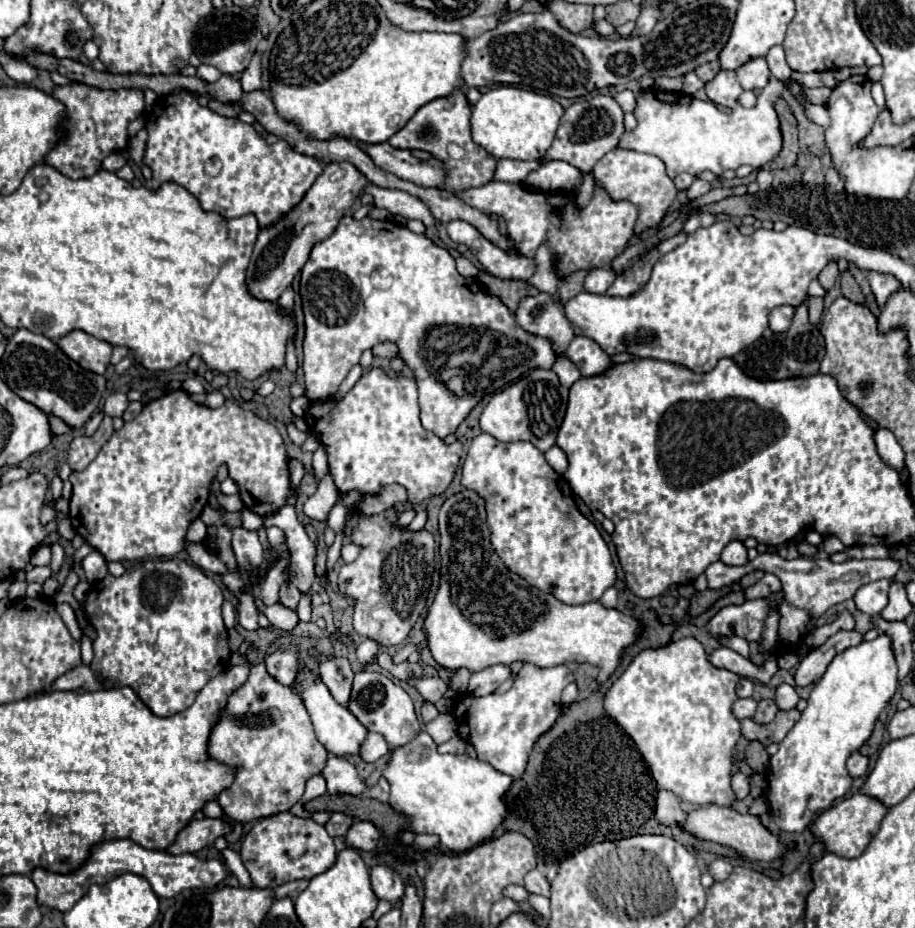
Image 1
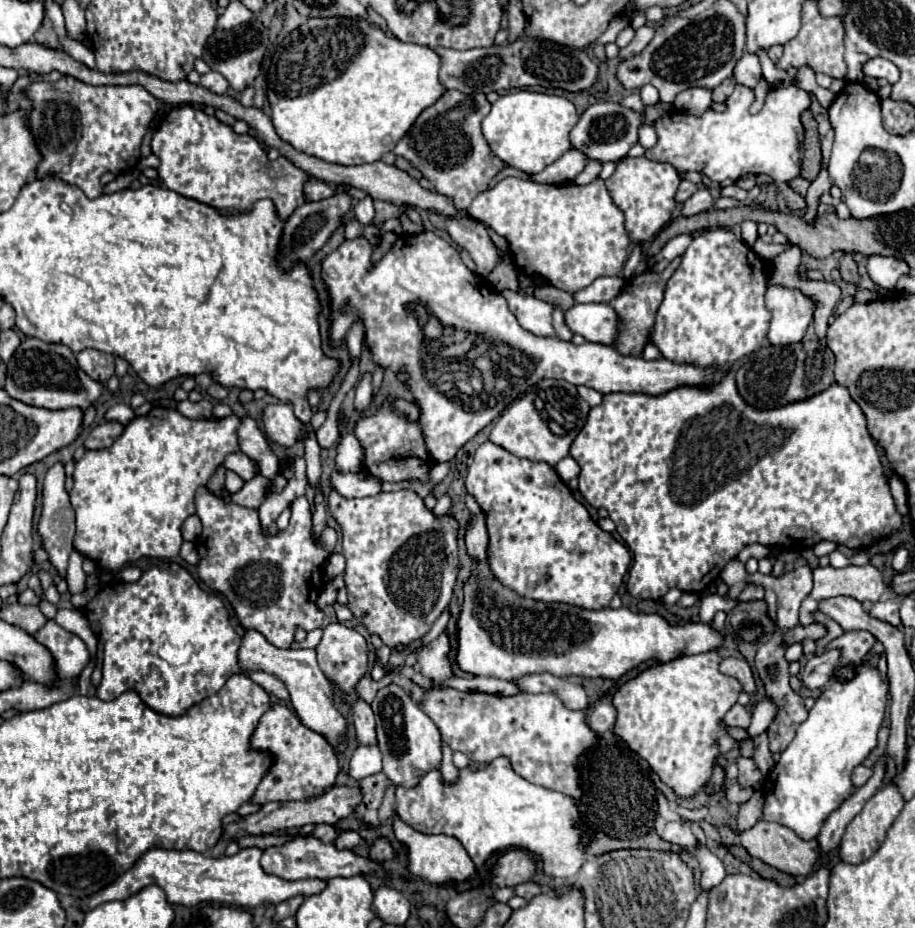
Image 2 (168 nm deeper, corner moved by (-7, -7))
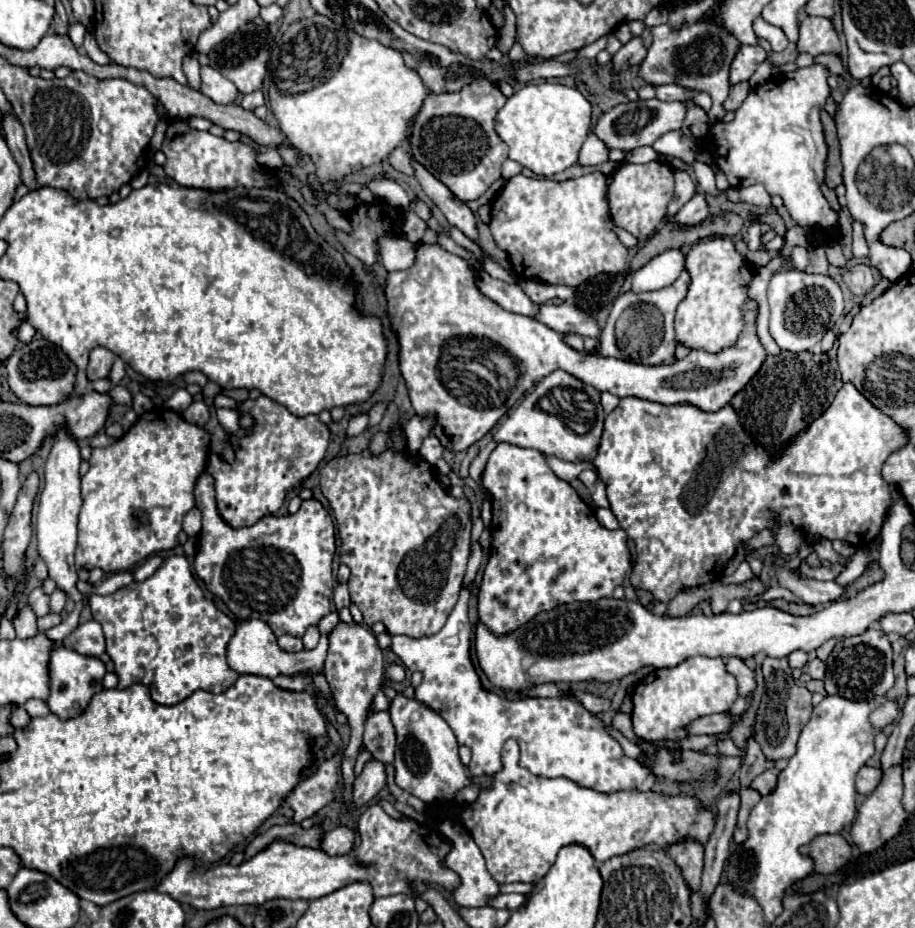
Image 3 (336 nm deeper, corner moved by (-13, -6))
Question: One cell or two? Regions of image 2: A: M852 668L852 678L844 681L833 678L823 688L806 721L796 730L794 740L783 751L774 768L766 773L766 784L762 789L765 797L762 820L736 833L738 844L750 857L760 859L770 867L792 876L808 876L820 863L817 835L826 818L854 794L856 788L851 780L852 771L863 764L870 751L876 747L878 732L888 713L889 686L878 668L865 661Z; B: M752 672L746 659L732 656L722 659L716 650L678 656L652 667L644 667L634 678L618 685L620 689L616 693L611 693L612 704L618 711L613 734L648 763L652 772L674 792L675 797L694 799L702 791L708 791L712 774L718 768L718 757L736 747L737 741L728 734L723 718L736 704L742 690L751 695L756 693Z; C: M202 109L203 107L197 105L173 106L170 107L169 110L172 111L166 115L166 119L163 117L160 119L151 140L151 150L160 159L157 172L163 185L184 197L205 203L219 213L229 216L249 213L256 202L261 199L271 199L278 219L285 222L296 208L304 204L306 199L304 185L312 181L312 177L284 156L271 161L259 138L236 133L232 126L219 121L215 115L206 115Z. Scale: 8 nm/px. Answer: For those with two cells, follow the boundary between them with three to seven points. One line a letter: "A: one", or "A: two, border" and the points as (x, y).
A: two, border (762, 820), (769, 820), (787, 826), (801, 838), (816, 838)
B: two, border (723, 659), (719, 663), (718, 668), (725, 674), (733, 676), (743, 689)
C: one

